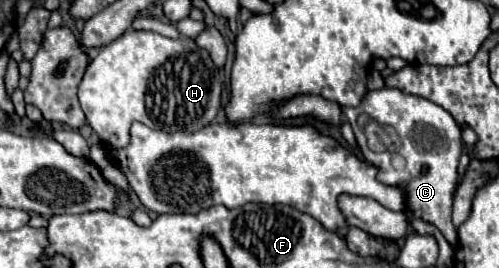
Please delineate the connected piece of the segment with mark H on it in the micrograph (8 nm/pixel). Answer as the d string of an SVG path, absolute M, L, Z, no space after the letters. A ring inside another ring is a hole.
M125 30L123 36L103 46L99 54L89 62L85 76L79 84L79 102L85 112L89 126L99 134L101 142L111 142L111 146L127 146L131 122L143 122L155 130L167 132L191 132L207 126L219 112L221 106L221 80L219 70L213 64L209 52L199 48L191 38L167 38L157 32Z

